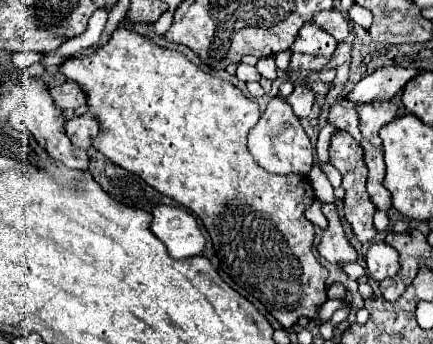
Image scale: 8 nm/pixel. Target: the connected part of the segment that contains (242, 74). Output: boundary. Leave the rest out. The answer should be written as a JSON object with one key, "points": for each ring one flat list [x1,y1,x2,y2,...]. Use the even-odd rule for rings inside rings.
{"points":[[238,64,238,70,236,70,236,78,238,78,240,82,258,82,258,80,260,80,260,74,258,74,256,66]]}

